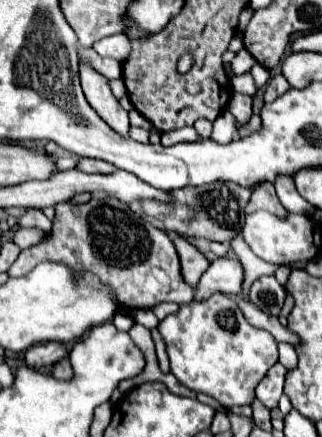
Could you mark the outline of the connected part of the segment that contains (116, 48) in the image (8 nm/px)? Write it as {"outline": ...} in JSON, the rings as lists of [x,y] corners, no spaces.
{"outline":[[[123,33],[105,37],[93,45],[94,50],[105,57],[112,57],[119,62],[125,61],[131,51],[129,40]]]}

